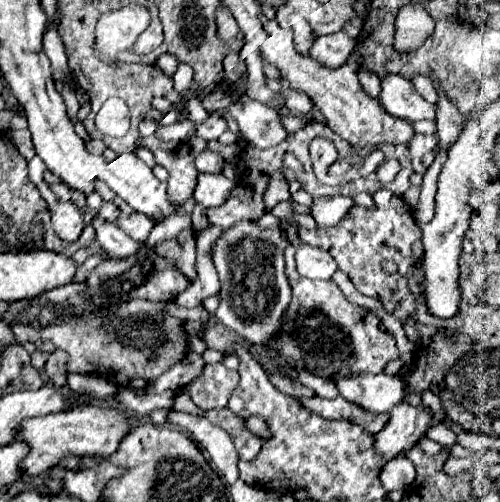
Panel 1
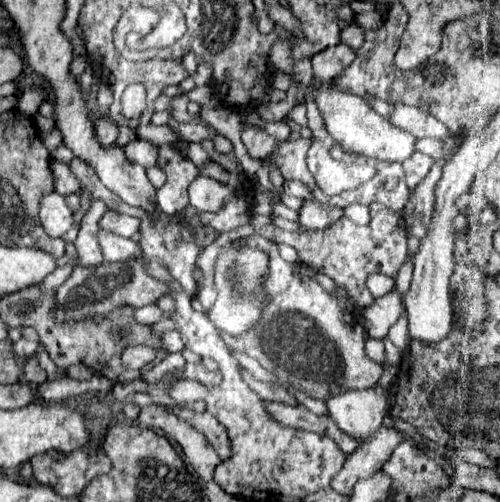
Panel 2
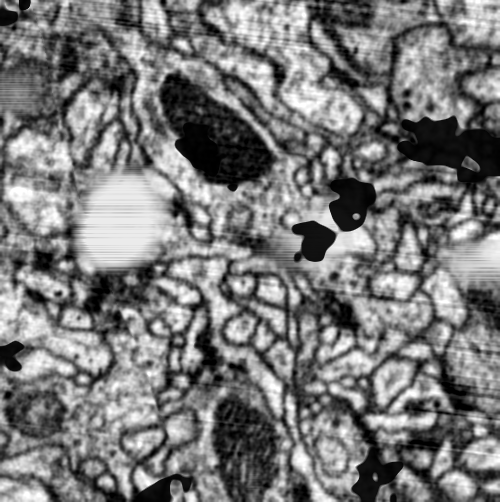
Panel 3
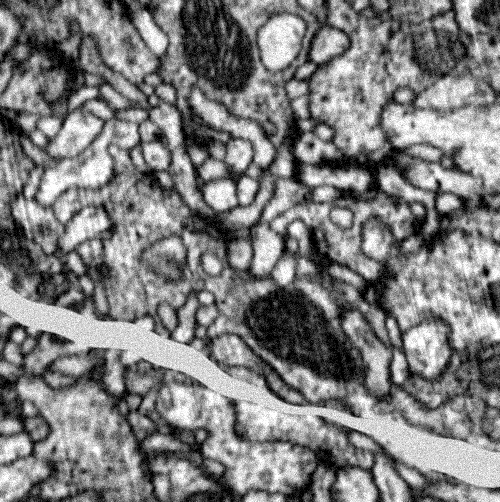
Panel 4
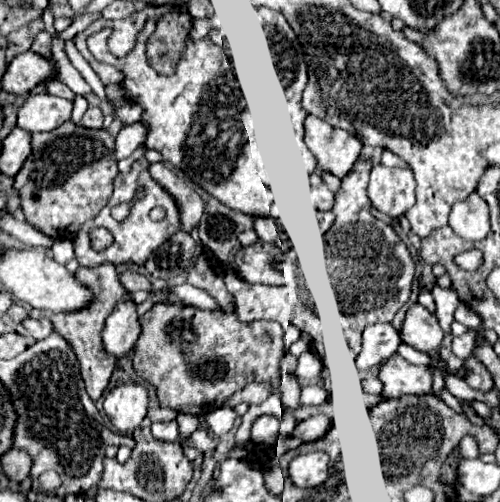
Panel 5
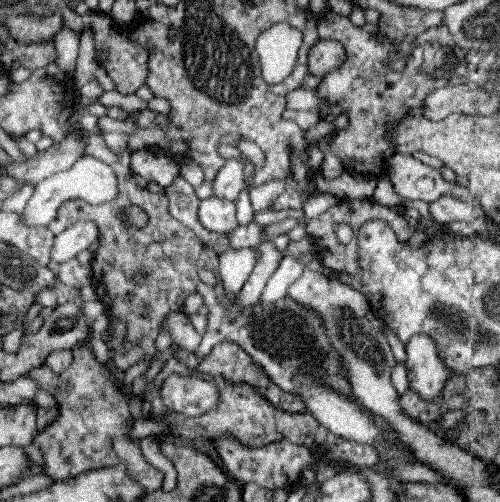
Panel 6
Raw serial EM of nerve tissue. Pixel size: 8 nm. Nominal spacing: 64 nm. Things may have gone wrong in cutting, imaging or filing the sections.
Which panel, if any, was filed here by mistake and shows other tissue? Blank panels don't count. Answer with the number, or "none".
5

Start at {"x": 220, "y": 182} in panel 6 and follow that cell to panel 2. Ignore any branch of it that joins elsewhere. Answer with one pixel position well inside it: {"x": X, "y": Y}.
{"x": 260, "y": 144}

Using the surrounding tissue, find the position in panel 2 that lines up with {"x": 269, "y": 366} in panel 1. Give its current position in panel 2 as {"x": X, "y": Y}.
{"x": 251, "y": 372}

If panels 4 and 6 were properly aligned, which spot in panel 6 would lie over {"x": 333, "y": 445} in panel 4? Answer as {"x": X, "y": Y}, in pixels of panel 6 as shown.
{"x": 334, "y": 442}

